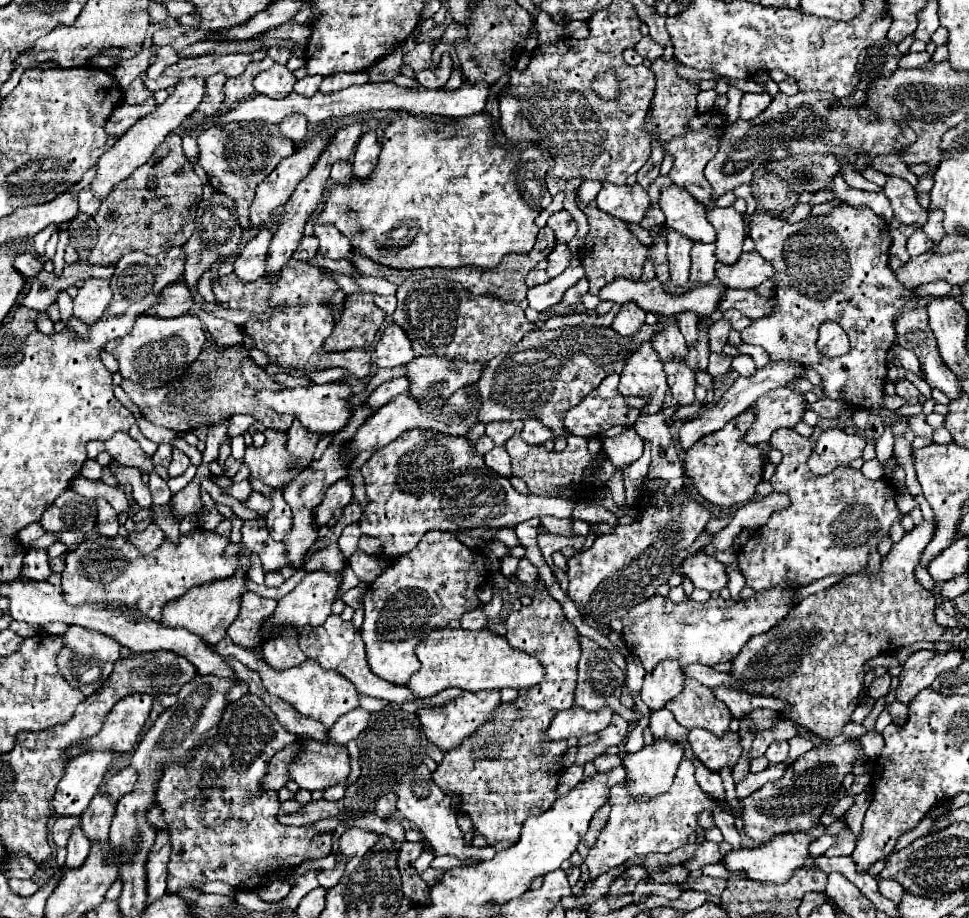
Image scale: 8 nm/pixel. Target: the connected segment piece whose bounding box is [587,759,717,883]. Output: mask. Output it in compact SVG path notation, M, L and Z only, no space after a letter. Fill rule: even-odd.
M687 759L681 761L675 781L667 793L663 793L659 799L635 803L629 793L625 791L625 785L613 787L609 795L611 803L611 815L599 833L595 845L591 847L587 855L587 869L589 869L589 883L597 879L601 873L607 873L609 869L619 867L629 857L635 855L649 855L649 853L671 853L683 845L689 843L689 837L697 829L697 817L703 809L715 809L717 801L709 797L695 781L693 777L693 763Z

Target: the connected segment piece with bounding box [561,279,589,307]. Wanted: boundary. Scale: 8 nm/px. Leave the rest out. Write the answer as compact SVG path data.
M581 279L577 285L573 285L569 291L565 291L565 295L563 295L563 303L565 305L569 305L569 307L575 307L575 305L579 305L581 303L581 297L585 295L589 291L589 283L587 283L587 279Z

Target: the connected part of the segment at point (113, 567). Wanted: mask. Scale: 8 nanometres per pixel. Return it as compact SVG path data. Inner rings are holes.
M195 529L187 535L181 535L179 545L165 543L153 555L141 555L125 537L117 535L113 539L93 533L81 545L69 551L65 557L65 569L61 571L63 579L63 599L65 603L79 607L83 603L117 603L127 609L135 609L141 617L151 621L161 619L161 609L165 603L179 599L193 587L215 583L217 579L227 579L235 573L237 559L225 559L223 551L229 545L229 539L221 539L205 529Z

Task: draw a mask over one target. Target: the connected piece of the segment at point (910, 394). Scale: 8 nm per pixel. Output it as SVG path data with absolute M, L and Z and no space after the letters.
M899 379L899 381L895 383L895 389L897 389L897 395L903 397L905 401L915 401L915 399L919 397L917 387L915 387L913 383L909 383L907 379Z

